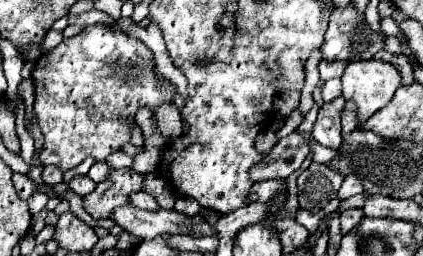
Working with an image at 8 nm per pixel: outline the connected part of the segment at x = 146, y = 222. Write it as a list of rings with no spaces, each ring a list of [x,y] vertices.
[[[126,206],[126,208],[116,208],[110,220],[142,240],[150,240],[160,234],[192,234],[194,230],[190,216],[178,214],[174,210],[146,212],[134,206]]]

